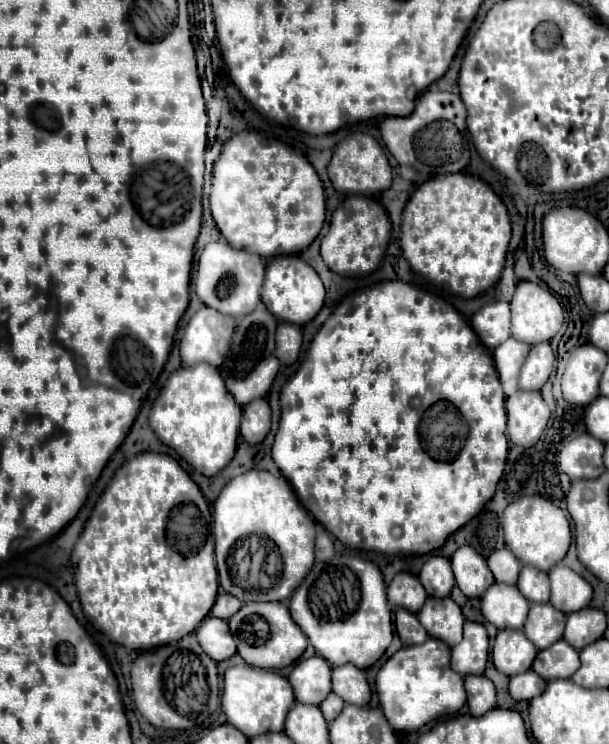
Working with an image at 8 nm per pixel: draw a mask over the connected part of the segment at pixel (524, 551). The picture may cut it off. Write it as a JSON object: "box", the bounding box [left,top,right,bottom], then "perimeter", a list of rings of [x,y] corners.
{"box":[502,495,572,571],"perimeter":[[[526,495],[512,501],[503,512],[502,527],[506,547],[524,563],[548,571],[552,565],[566,557],[572,541],[568,517],[557,503],[542,495]]]}

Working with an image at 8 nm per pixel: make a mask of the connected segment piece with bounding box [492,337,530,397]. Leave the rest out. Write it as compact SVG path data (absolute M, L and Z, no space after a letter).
M514 337L506 339L502 345L498 345L492 351L492 359L494 359L494 365L496 365L496 371L498 371L506 397L518 391L518 373L524 365L528 353L530 353L530 345L516 341Z

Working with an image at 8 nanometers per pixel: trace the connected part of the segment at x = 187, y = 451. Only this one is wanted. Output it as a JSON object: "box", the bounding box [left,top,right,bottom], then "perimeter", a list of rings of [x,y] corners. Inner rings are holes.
{"box":[150,363,242,477],"perimeter":[[[198,363],[194,367],[180,367],[168,377],[150,411],[150,427],[164,445],[172,447],[198,473],[212,477],[236,453],[241,418],[242,407],[230,397],[218,369]]]}

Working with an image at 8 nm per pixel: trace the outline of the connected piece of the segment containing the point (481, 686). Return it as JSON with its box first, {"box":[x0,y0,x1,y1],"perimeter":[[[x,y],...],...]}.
{"box":[464,675,496,717],"perimeter":[[[470,675],[470,677],[464,677],[464,683],[468,693],[468,707],[474,717],[480,717],[496,707],[496,689],[488,677]]]}

